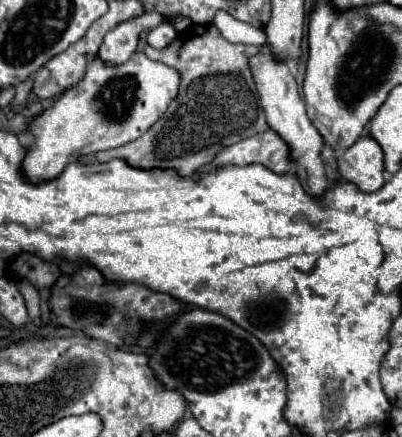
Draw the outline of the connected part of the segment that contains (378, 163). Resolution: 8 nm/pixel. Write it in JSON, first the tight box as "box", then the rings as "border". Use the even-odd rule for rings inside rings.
{"box":[338,135,384,193],"border":[[[364,135],[340,159],[338,171],[344,181],[354,183],[362,193],[374,193],[384,185],[384,161],[380,145]]]}

